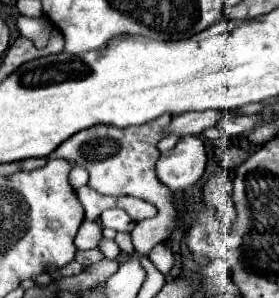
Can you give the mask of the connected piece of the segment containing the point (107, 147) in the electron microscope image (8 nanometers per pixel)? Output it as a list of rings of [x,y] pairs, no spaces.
[[[164,114],[164,116],[156,118],[156,122],[148,122],[144,126],[130,128],[130,130],[118,130],[112,126],[92,126],[72,138],[68,138],[66,142],[62,142],[48,156],[48,158],[64,158],[78,166],[84,166],[90,174],[88,186],[92,190],[98,190],[100,194],[136,196],[136,198],[152,202],[158,208],[156,216],[137,222],[132,230],[132,244],[144,256],[148,256],[156,244],[166,240],[166,236],[170,234],[168,230],[174,228],[176,210],[172,204],[172,192],[166,190],[166,186],[162,186],[158,182],[156,172],[154,172],[154,164],[160,156],[160,150],[156,144],[166,136],[164,130],[168,128],[170,120],[172,120],[172,116]]]

